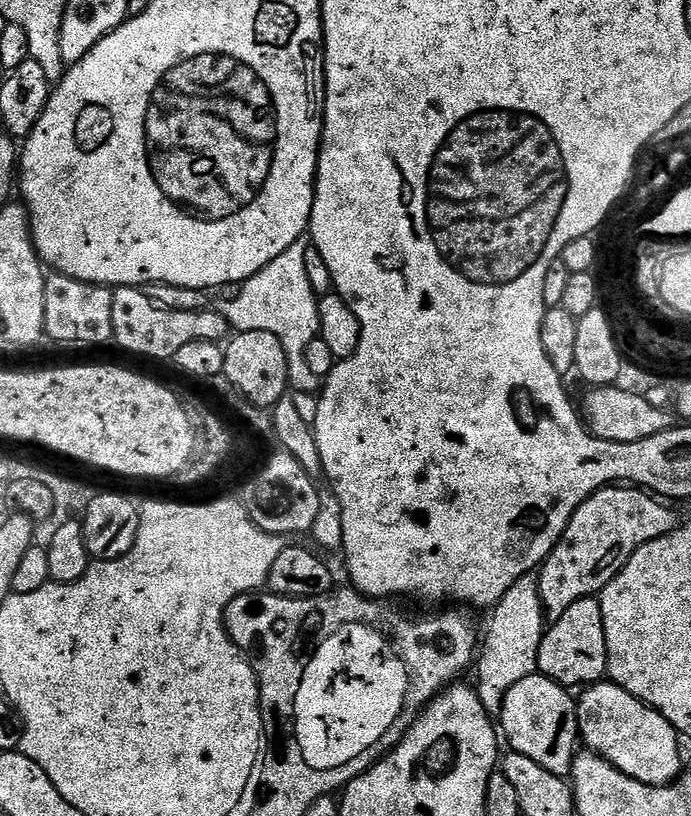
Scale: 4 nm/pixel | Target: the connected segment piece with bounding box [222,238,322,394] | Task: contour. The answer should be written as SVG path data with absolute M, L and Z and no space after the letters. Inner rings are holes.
M301 238L282 250L274 262L270 262L258 274L241 284L241 294L234 302L224 302L222 311L228 325L236 332L266 330L282 342L288 359L288 382L293 393L316 392L322 388L322 378L306 367L306 346L320 335L320 306L316 291L310 286L306 274L306 250L310 247L307 239Z

